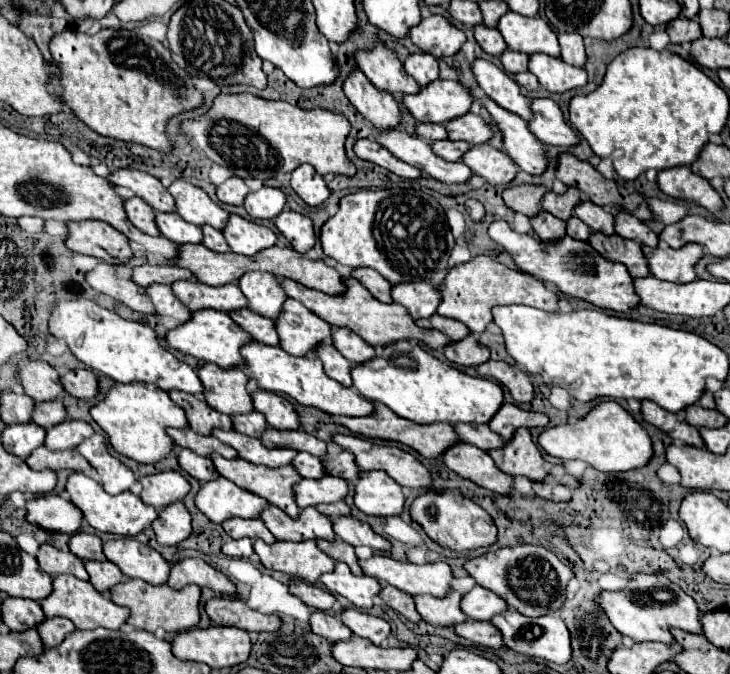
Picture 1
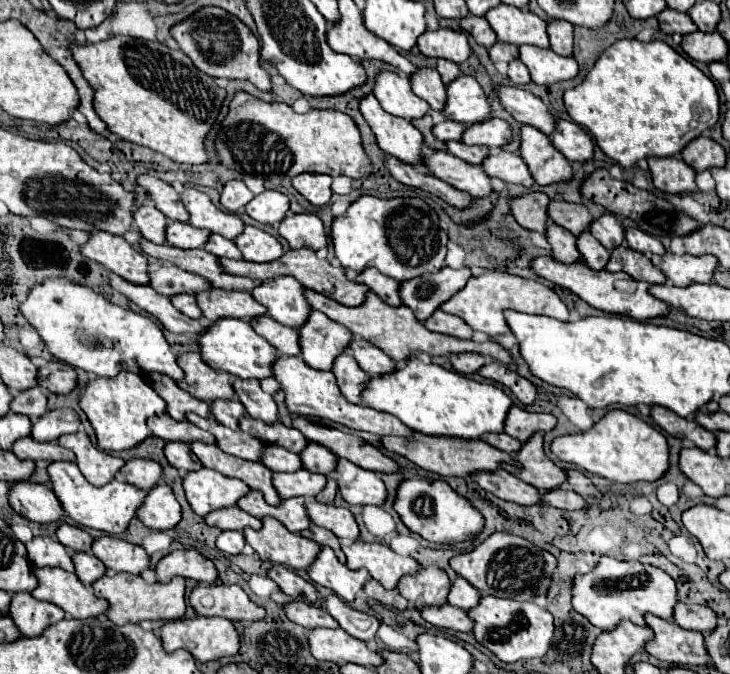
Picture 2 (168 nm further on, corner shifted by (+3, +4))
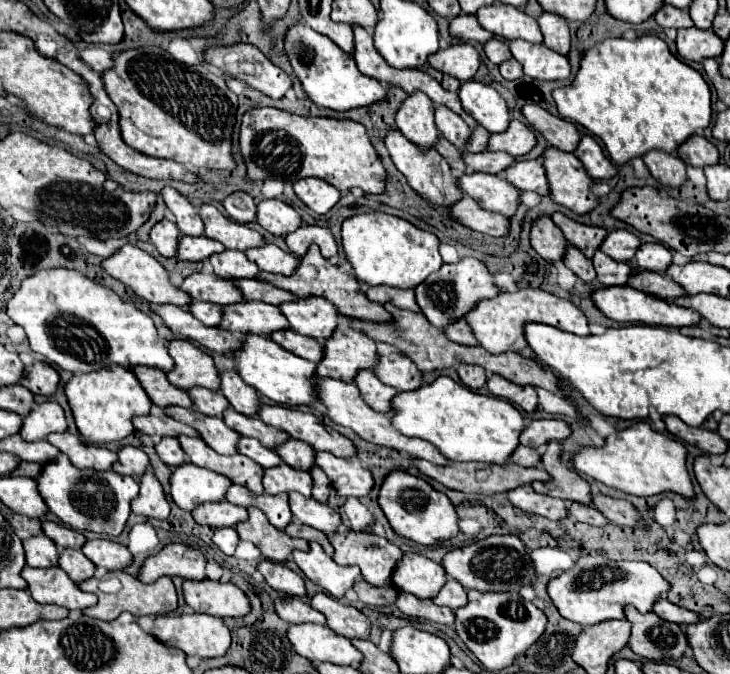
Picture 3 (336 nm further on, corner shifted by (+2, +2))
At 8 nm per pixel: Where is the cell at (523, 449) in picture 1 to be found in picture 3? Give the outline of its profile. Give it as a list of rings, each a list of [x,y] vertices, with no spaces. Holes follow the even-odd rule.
[[[547,442],[547,450],[541,458],[541,466],[543,466],[543,470],[547,470],[551,474],[551,480],[533,482],[531,486],[541,494],[549,494],[549,496],[555,496],[555,498],[561,498],[567,502],[591,504],[589,484],[571,466],[565,466],[559,460],[559,454],[561,454],[561,444]]]

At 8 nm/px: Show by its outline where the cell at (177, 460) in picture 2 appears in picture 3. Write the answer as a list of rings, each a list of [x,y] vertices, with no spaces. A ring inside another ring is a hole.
[[[163,438],[157,446],[155,446],[159,458],[171,466],[171,468],[177,468],[181,464],[185,464],[185,452],[183,448],[179,446],[179,440],[177,438]]]

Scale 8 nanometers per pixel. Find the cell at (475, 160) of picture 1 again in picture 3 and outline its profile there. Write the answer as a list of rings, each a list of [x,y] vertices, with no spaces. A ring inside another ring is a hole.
[[[515,160],[509,168],[505,168],[503,176],[507,182],[511,182],[519,190],[533,190],[541,196],[549,194],[541,160]]]

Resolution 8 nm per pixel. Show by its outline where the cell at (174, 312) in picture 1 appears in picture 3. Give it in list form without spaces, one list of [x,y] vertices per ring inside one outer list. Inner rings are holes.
[[[191,302],[189,304],[189,312],[195,314],[197,320],[201,320],[207,326],[217,326],[219,324],[219,314],[221,314],[221,306],[219,304],[211,304],[211,302]]]

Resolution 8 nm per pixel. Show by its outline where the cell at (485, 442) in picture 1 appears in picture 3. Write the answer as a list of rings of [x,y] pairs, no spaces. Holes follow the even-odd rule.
[[[517,446],[515,452],[511,454],[511,462],[519,466],[539,466],[539,458],[541,458],[541,450],[529,446]]]

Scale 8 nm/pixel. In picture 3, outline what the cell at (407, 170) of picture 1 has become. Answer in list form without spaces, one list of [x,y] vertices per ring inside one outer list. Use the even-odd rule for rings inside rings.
[[[463,196],[451,204],[451,216],[455,216],[461,224],[489,236],[505,236],[509,232],[509,220],[505,216],[481,208],[469,196]]]

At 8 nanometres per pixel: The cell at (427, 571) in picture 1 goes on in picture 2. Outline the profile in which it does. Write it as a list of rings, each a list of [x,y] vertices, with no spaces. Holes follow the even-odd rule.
[[[354,540],[352,544],[342,544],[342,552],[346,554],[348,568],[366,568],[370,576],[388,590],[396,588],[402,576],[412,574],[420,568],[420,564],[414,558],[400,556],[380,542]]]

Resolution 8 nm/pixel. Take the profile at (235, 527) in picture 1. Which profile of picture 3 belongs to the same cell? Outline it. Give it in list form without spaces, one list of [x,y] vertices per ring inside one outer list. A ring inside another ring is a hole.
[[[223,500],[223,502],[199,506],[199,510],[193,510],[193,518],[201,526],[211,526],[211,528],[229,526],[229,528],[235,528],[239,522],[245,522],[249,518],[249,514],[247,514],[245,508]]]

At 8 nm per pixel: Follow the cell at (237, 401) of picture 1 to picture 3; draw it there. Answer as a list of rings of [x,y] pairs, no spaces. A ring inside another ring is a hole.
[[[171,340],[169,342],[169,354],[175,360],[175,368],[167,374],[167,378],[183,390],[201,386],[207,390],[217,392],[221,384],[219,370],[215,368],[213,358],[203,352],[201,348],[193,346],[187,340]]]

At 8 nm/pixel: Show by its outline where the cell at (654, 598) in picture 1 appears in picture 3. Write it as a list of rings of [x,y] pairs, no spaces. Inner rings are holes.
[[[597,552],[581,556],[571,570],[563,572],[559,578],[553,578],[547,586],[559,614],[581,626],[601,624],[611,618],[625,618],[625,606],[635,606],[639,612],[647,614],[653,610],[659,596],[669,590],[671,584],[651,564],[627,560],[613,562]]]

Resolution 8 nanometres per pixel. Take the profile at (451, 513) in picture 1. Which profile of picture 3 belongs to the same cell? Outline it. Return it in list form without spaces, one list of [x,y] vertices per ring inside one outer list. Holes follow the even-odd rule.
[[[391,472],[379,492],[379,506],[385,512],[391,528],[399,534],[405,536],[417,544],[437,544],[437,542],[445,542],[455,538],[461,530],[459,530],[459,516],[455,512],[455,506],[451,504],[451,500],[435,490],[431,484],[427,484],[423,478],[419,476],[411,476],[407,472]]]

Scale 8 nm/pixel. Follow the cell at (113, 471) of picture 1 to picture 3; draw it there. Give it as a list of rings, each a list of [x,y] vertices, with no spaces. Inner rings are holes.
[[[63,432],[63,434],[51,434],[47,436],[47,442],[57,446],[63,454],[69,456],[69,460],[77,468],[91,468],[91,470],[111,470],[113,462],[117,460],[117,452],[111,452],[103,446],[93,446],[81,442],[75,434]]]

